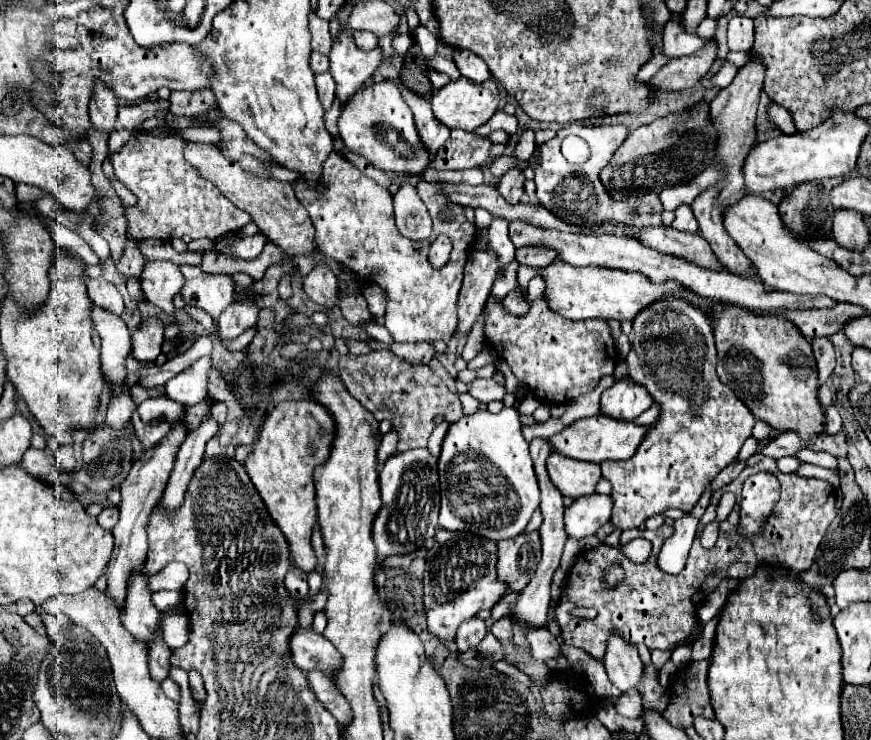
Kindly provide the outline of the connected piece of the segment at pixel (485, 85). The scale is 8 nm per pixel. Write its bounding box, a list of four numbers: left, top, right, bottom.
[432,78,500,132]

